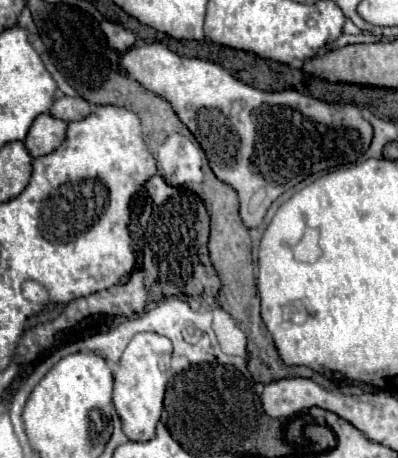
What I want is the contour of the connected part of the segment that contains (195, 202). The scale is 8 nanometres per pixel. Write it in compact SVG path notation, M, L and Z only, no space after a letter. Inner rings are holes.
M152 176L146 182L152 198L152 218L144 232L142 270L148 302L160 302L168 296L192 296L208 292L212 296L220 290L220 278L210 262L208 234L210 218L204 202L188 188L172 188L162 176Z

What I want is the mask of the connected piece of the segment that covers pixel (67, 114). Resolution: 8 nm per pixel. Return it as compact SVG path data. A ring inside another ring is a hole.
M62 96L62 98L58 98L58 100L54 102L50 114L52 114L54 118L64 120L64 122L82 120L84 116L90 114L90 104L88 104L84 98L80 98L80 96L76 96L76 98Z

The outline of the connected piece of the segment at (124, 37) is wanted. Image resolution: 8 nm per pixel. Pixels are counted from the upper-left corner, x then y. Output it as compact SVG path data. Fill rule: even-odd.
M102 22L100 28L102 28L102 32L106 34L108 44L110 44L112 48L116 48L118 52L126 52L126 50L132 48L134 42L136 42L134 32L122 28L120 24L114 24L114 22Z

